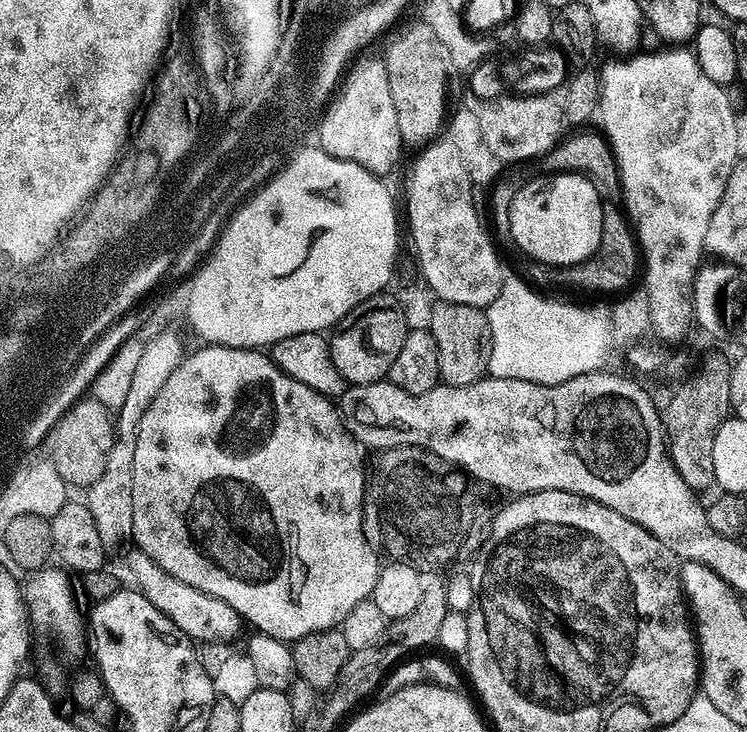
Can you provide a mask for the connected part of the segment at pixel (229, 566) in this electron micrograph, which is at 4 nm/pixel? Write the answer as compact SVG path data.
M209 344L185 357L154 402L144 412L138 432L138 448L134 452L132 531L138 536L139 547L153 556L176 578L202 590L214 598L222 598L232 607L241 621L248 620L257 632L265 632L285 642L295 642L306 634L321 632L343 625L344 620L363 600L371 597L378 582L382 560L376 557L370 539L364 532L366 476L365 449L350 434L340 417L339 407L329 397L310 390L302 382L278 367L271 355L254 348L228 348L224 344Z

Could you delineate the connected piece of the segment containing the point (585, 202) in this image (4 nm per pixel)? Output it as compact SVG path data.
M577 172L548 174L543 178L545 180L532 180L525 188L518 189L512 205L508 208L508 228L512 231L513 242L526 255L541 260L544 266L567 266L589 260L602 242L605 201L601 200L595 186Z

